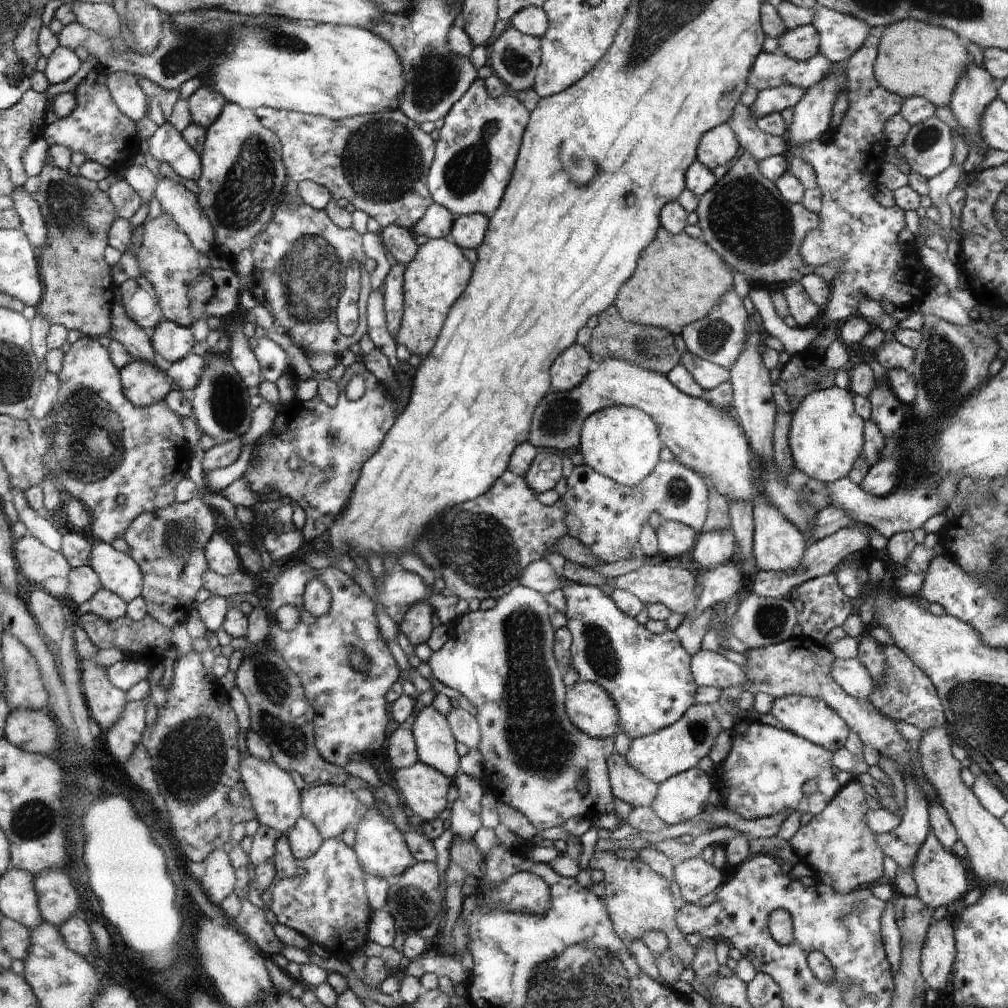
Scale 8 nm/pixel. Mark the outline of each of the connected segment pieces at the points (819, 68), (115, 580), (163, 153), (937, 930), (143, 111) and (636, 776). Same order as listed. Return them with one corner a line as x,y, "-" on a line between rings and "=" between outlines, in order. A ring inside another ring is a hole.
762,52
749,74
750,86
759,91
782,85
808,90
833,74
834,65
818,53
812,59
797,61
782,53
=
97,540
94,545
91,565
101,576
103,586
120,594
128,604
143,596
146,575
138,561
107,542
=
172,123
159,127
148,142
151,154
160,162
168,162
182,178
198,182
203,177
202,155
=
946,918
934,922
928,929
926,940
921,952
921,973
928,988
940,994
946,992
948,978
952,974
952,964
956,964
954,954
955,930
=
122,71
108,77
110,90
122,112
136,122
149,116
151,98
142,90
135,74
=
614,753
609,759
610,767
610,782
613,784
614,796
620,798
622,802
630,804
632,808
636,807
652,807
654,800
656,800
658,785
650,780
649,777
644,776
633,765
630,765
625,759
624,755

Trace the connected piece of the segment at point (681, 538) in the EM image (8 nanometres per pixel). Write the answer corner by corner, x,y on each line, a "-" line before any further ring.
662,520
655,530
658,541
658,552
666,557
680,556
688,552
698,533
688,525
678,521

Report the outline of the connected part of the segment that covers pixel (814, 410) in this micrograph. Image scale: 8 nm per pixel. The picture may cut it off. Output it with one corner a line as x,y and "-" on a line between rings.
834,385
832,388
810,391
793,413
789,444
792,447
794,466
810,479
833,483
848,477
852,464
864,450
865,420
852,406
852,394
848,389

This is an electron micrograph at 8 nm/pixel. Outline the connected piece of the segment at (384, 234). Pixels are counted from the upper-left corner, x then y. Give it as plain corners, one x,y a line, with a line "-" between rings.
392,223
380,229
379,233
384,246
404,268
415,259
419,245
412,230

